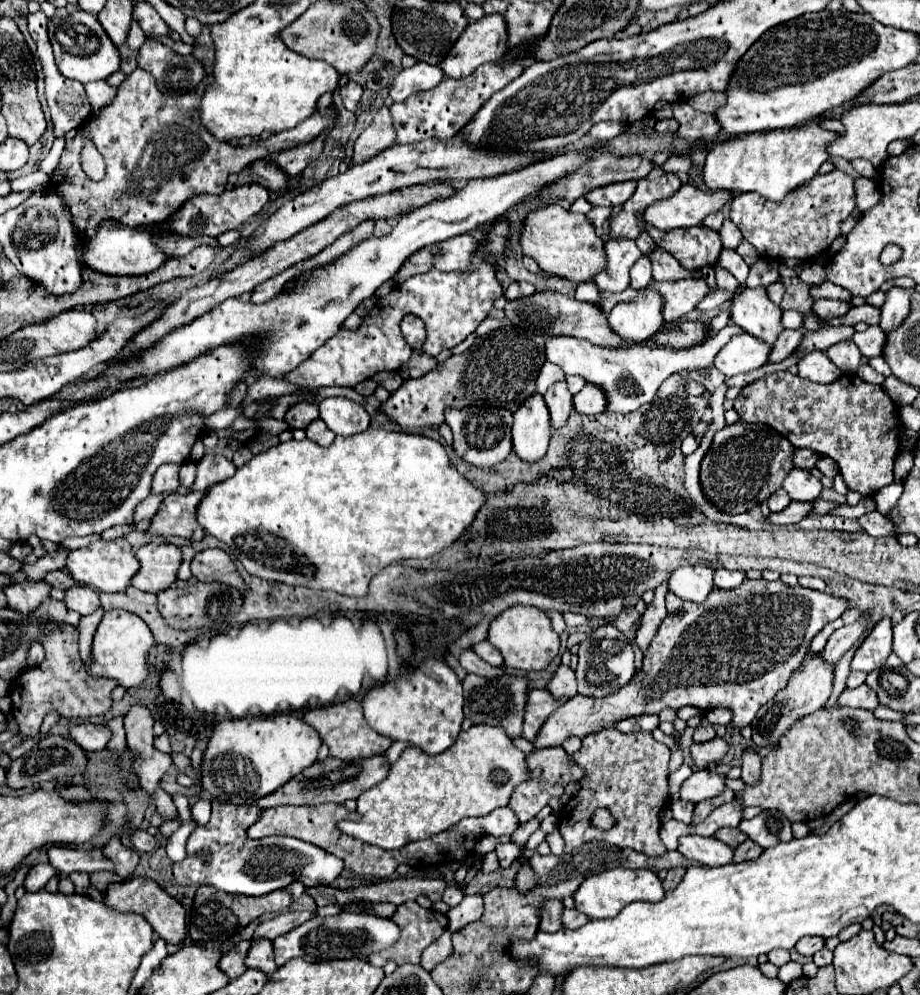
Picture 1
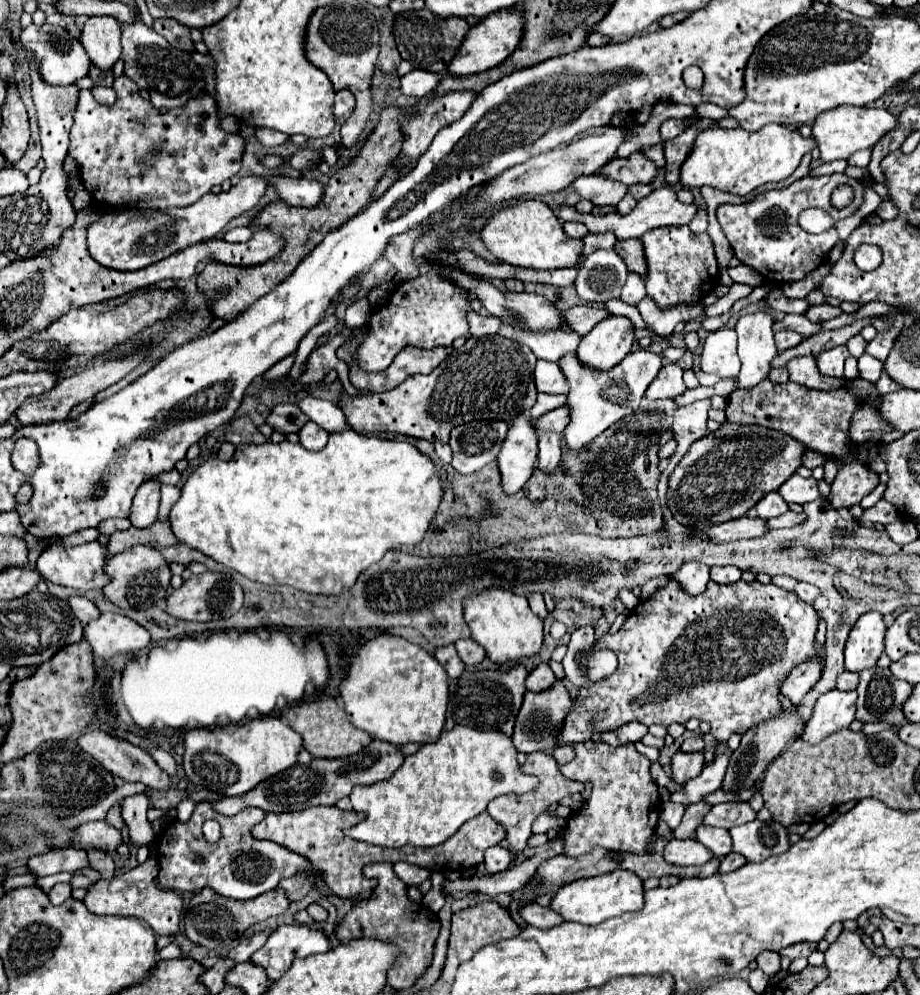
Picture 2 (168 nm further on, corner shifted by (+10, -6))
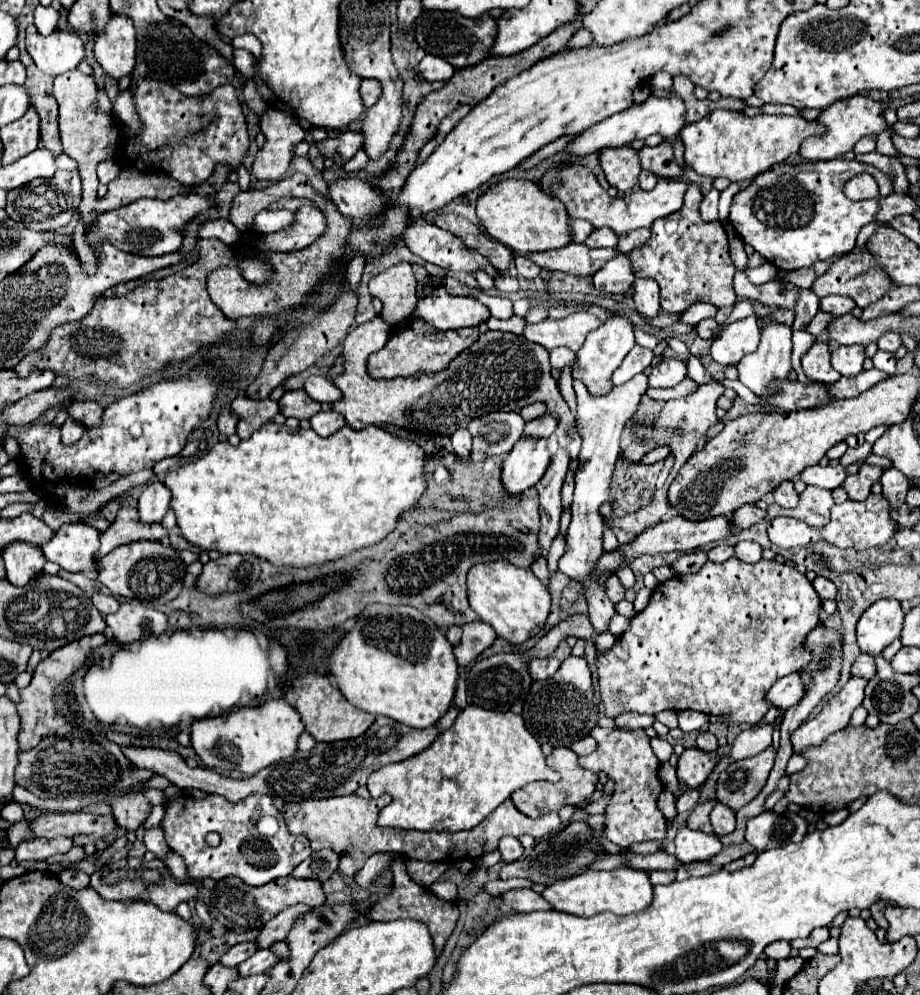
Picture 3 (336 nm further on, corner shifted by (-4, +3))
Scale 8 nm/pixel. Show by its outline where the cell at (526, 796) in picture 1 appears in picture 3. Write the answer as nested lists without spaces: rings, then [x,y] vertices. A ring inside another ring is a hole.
[[[554,748],[554,752],[546,758],[546,762],[548,762],[550,768],[558,770],[558,774],[562,776],[560,782],[556,782],[556,784],[552,784],[552,782],[528,784],[528,786],[524,786],[524,788],[520,788],[520,790],[514,790],[512,796],[510,796],[512,802],[514,802],[514,806],[516,806],[522,814],[526,814],[526,816],[530,816],[530,818],[538,818],[540,814],[546,814],[546,812],[558,812],[558,810],[560,810],[562,806],[566,806],[566,804],[568,804],[568,806],[578,806],[578,804],[586,802],[586,800],[594,794],[594,790],[596,790],[598,776],[596,776],[594,772],[582,768],[582,766],[578,764],[578,756],[576,756],[570,748]]]

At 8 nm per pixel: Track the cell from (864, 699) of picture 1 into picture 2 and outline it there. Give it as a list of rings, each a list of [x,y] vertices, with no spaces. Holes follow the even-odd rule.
[[[832,689],[824,693],[814,707],[814,713],[810,721],[806,723],[806,731],[802,735],[808,743],[818,743],[830,733],[848,727],[856,719],[856,691],[842,693],[838,689]]]

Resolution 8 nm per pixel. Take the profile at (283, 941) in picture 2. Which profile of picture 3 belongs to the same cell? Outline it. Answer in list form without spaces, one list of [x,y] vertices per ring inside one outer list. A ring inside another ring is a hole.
[[[258,950],[256,954],[252,954],[248,960],[244,960],[242,964],[238,964],[238,972],[240,976],[252,976],[252,974],[260,974],[266,968],[272,968],[278,962],[278,958],[270,952],[270,950]]]

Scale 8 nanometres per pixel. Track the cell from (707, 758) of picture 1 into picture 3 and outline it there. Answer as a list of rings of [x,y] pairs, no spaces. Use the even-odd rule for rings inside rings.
[[[690,748],[690,750],[684,750],[678,758],[678,766],[676,766],[676,776],[678,776],[678,782],[690,786],[690,788],[698,788],[706,782],[708,774],[714,770],[716,766],[716,754],[708,754],[708,752],[702,752],[698,748]]]

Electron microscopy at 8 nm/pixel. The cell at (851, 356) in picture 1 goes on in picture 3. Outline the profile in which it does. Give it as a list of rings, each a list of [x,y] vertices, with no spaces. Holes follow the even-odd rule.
[[[852,344],[852,346],[838,346],[832,352],[832,368],[840,372],[842,376],[856,376],[862,372],[864,362],[864,346]]]

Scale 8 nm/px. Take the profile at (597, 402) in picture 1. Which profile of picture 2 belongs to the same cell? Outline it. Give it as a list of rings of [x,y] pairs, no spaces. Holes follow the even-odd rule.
[[[562,405],[558,409],[548,411],[540,419],[536,419],[536,429],[538,429],[538,433],[546,433],[546,431],[562,433],[568,427],[568,423],[570,423],[570,407]]]

